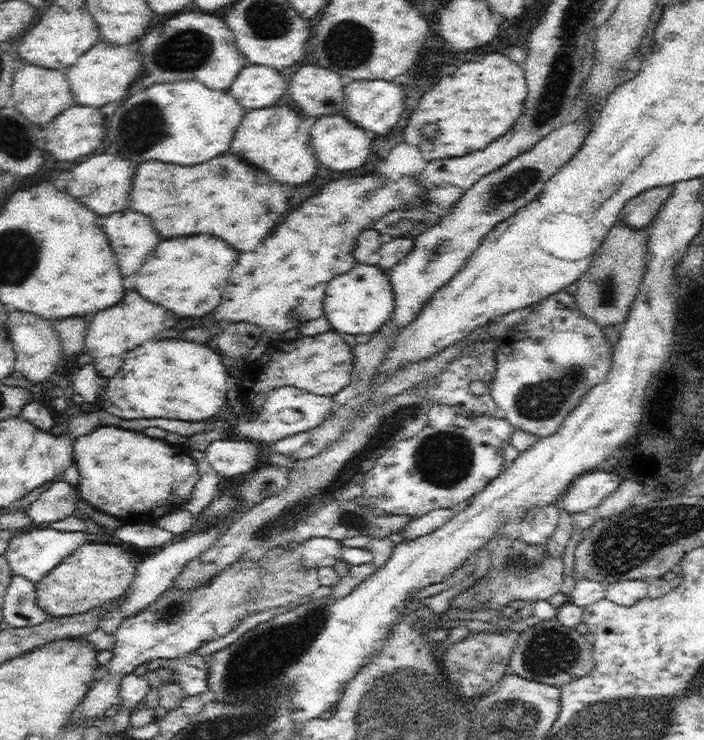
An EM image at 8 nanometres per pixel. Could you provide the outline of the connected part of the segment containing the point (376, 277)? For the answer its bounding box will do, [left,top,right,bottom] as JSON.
[322,263,394,334]

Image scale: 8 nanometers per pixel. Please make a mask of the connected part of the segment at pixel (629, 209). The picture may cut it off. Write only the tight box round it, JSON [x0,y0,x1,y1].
[620,183,674,228]

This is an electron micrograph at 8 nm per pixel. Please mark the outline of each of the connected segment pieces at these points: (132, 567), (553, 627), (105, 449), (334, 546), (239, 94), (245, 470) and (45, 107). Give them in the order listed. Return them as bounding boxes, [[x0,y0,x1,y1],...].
[[34,542,139,620],[509,618,594,687],[72,425,199,524],[302,536,341,566],[229,63,288,110],[204,438,258,476],[11,62,76,124]]

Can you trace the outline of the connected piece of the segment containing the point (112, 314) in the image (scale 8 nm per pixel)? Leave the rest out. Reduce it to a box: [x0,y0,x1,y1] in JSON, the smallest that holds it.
[85,288,168,357]

